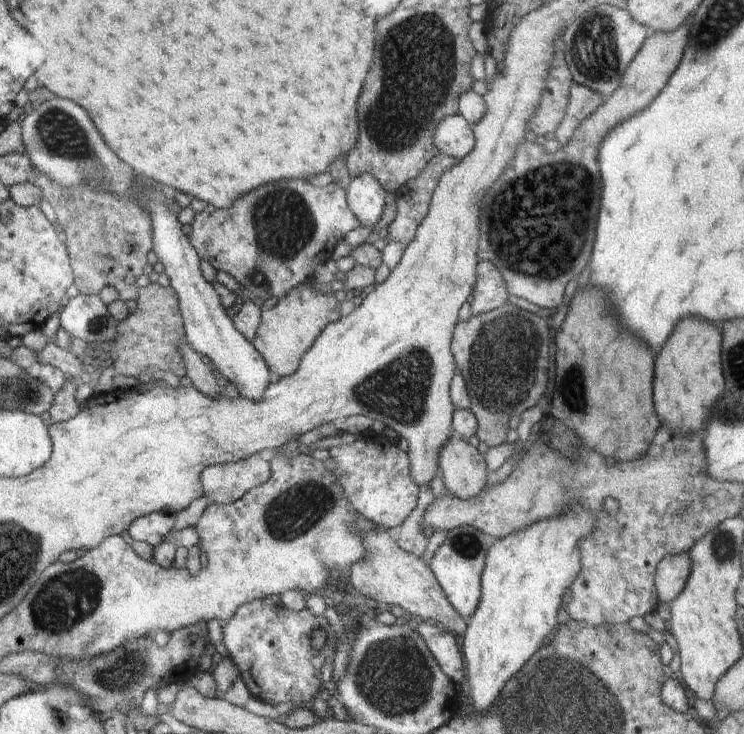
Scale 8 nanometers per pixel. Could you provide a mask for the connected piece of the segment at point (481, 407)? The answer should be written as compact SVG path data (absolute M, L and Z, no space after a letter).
M506 302L488 314L472 315L472 318L466 322L459 320L453 328L451 351L457 372L465 380L465 387L471 400L470 410L479 424L475 432L478 440L484 442L489 448L506 443L510 418L520 416L529 408L534 408L544 397L546 382L548 382L548 366L550 366L548 362L552 360L552 336L548 334L546 322Z

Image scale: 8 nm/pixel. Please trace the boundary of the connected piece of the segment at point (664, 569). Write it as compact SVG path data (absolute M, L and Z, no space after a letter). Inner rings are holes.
M689 550L679 555L666 555L655 572L655 589L660 602L670 604L681 592L691 571Z

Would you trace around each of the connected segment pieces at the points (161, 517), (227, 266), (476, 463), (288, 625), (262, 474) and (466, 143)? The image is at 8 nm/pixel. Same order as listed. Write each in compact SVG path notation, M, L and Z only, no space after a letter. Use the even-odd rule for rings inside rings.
M163 512L150 513L138 517L130 526L129 533L134 541L144 541L153 547L164 538L170 538L174 528L175 517Z
M278 180L274 184L262 184L262 188L255 188L252 192L248 191L244 196L240 196L236 202L232 203L230 208L219 209L212 205L207 205L200 213L196 213L194 221L192 222L192 241L198 249L200 256L212 262L212 266L218 271L227 272L236 282L242 287L243 292L252 294L254 297L258 296L267 300L273 296L285 296L294 287L300 283L304 283L308 276L314 276L314 270L318 264L328 262L332 259L332 253L335 250L336 243L343 238L347 232L360 228L361 224L357 216L353 214L347 203L347 196L342 187L329 183L325 187L317 187L304 180Z
M454 433L440 451L439 472L447 492L464 500L481 494L489 474L484 455Z
M265 599L242 603L223 625L223 641L250 694L266 704L284 705L286 710L304 707L305 703L310 702L322 690L324 685L321 681L320 669L326 658L334 654L338 645L334 629L330 627L324 616L315 617L306 607L293 611L282 604L267 603ZM315 628L321 628L327 633L326 644L321 650L312 648L310 644L310 634Z
M256 453L236 462L211 464L200 473L203 496L210 503L232 504L250 489L263 485L271 472L266 454Z
M460 114L445 116L432 138L438 153L458 161L472 152L476 144L472 125Z

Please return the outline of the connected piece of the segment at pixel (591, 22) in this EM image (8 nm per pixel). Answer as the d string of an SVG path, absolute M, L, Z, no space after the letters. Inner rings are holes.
M601 4L578 14L562 36L564 58L568 62L574 82L604 96L611 95L618 88L628 63L650 33L647 26L636 22L626 8Z

